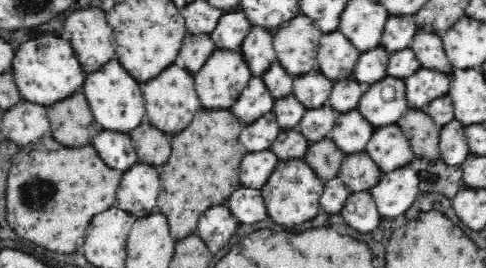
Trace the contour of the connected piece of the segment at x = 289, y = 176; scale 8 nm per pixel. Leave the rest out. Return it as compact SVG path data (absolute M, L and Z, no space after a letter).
M281 159L261 191L268 215L279 225L295 227L303 221L313 219L320 210L320 197L324 182L317 177L304 159Z

